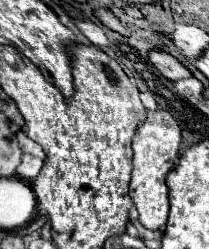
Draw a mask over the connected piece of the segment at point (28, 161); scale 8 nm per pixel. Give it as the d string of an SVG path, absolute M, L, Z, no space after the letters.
M23 154L23 160L17 168L17 176L25 178L25 180L33 180L39 174L41 166L43 166L43 160L39 160L35 156L29 156L29 154Z

